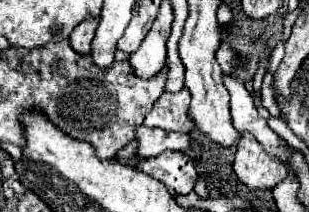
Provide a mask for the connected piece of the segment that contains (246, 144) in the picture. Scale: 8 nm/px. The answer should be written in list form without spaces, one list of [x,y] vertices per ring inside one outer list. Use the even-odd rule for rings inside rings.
[[[242,132],[234,156],[234,172],[248,188],[272,188],[286,174],[286,166],[270,156],[250,132]]]

